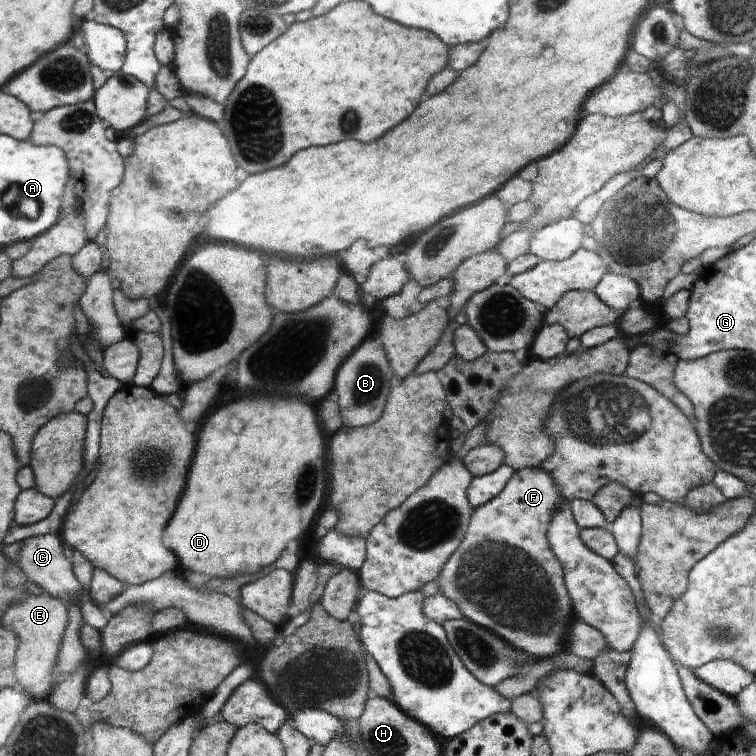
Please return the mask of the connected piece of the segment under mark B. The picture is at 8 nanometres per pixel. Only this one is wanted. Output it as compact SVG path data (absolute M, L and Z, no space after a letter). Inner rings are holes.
M374 334L356 348L351 359L340 368L336 379L337 404L343 416L343 428L367 427L380 420L386 410L388 394L392 390L390 382L393 377L394 372L390 368L386 350L380 344L379 336Z

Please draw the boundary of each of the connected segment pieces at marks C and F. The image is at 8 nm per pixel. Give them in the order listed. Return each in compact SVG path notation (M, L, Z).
M58 534L26 537L16 561L37 587L68 601L82 590L82 582L74 572L74 561L72 562L64 552L65 547L63 537Z
M544 468L515 470L500 495L472 511L467 535L437 579L439 592L459 605L466 619L496 633L516 649L540 658L566 652L562 648L562 638L568 628L572 598L568 596L566 576L562 576L562 564L548 541L548 526L562 500L565 496L555 478Z

